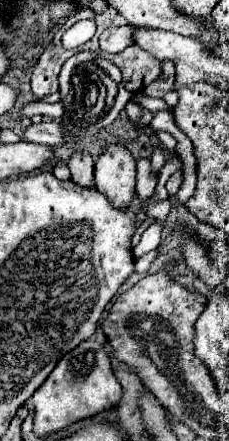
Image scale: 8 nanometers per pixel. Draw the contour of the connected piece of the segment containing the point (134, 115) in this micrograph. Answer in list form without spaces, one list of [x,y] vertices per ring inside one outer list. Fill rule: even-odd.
[[[130,100],[130,102],[126,104],[126,114],[128,114],[128,118],[136,124],[136,128],[138,128],[142,122],[148,124],[148,122],[154,118],[154,112],[142,108],[142,106],[140,106],[138,102],[134,102],[134,100]]]

